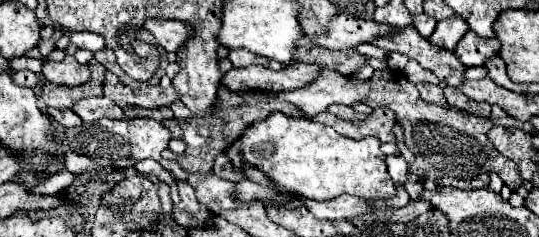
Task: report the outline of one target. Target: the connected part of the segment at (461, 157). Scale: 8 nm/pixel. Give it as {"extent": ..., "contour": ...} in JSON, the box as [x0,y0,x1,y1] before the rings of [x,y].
{"extent":[363,70,523,190],"contour":[[[375,70],[373,76],[369,78],[371,90],[363,98],[363,104],[375,108],[383,106],[395,112],[397,122],[405,130],[405,144],[413,152],[415,162],[409,164],[409,172],[415,174],[421,180],[437,180],[443,176],[449,178],[473,178],[477,174],[493,172],[499,174],[499,178],[515,190],[517,186],[523,184],[519,176],[519,168],[513,160],[505,158],[491,146],[487,138],[487,130],[493,126],[491,120],[473,116],[469,112],[461,112],[457,108],[445,108],[439,104],[427,104],[421,100],[419,90],[415,88],[413,82],[407,80],[407,76],[399,70]]]}

